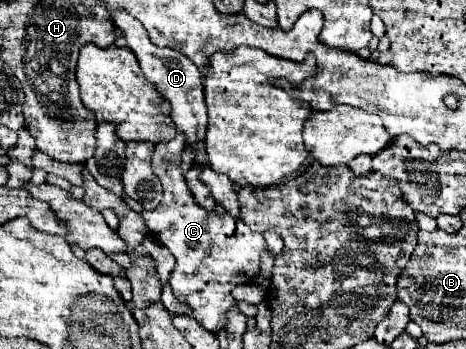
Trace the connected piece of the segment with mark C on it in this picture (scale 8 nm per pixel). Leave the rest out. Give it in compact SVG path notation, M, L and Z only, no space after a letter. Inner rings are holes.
M181 133L171 141L155 145L151 165L153 165L153 173L161 179L163 201L159 203L157 209L143 211L141 214L145 217L145 225L153 233L153 237L157 237L157 241L161 241L175 257L175 269L171 271L171 279L169 279L169 285L171 285L173 293L179 297L179 301L191 305L191 309L193 309L191 315L199 321L199 325L203 329L207 329L211 333L217 333L227 323L229 307L237 305L237 301L231 297L231 291L233 291L235 285L251 283L257 277L261 255L267 251L267 243L265 243L265 237L261 233L251 231L241 219L233 219L227 213L219 215L217 211L205 211L193 201L193 195L187 189L185 179L183 179L181 169L179 169L183 147L185 147L185 137Z

